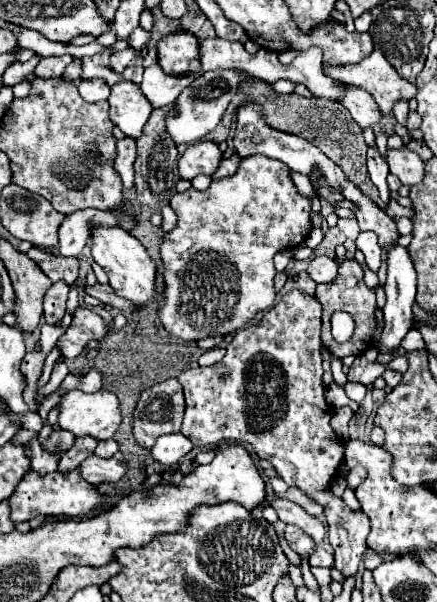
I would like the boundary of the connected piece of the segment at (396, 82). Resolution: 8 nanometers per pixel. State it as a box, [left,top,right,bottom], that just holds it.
[325,51,417,117]

